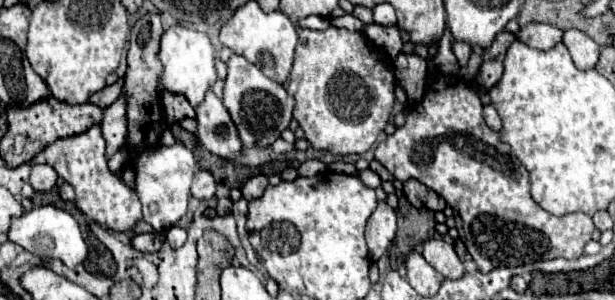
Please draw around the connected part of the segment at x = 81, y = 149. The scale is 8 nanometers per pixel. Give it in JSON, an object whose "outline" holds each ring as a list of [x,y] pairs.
{"outline":[[[100,124],[93,125],[87,132],[59,139],[47,146],[41,154],[37,154],[32,162],[35,164],[49,164],[55,172],[67,180],[75,188],[75,206],[91,220],[105,224],[109,230],[127,232],[141,220],[141,202],[137,192],[125,186],[117,174],[109,172],[105,160],[105,140],[101,136]]]}

